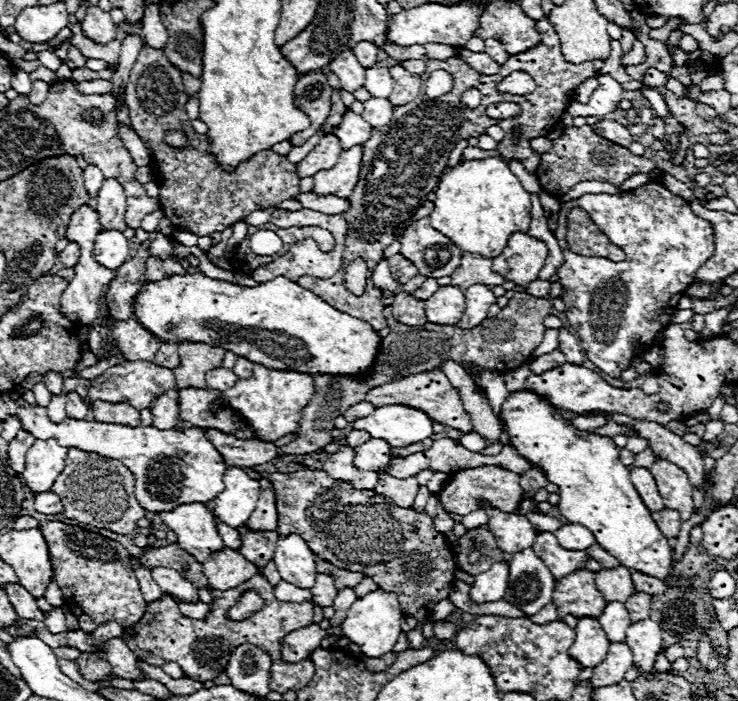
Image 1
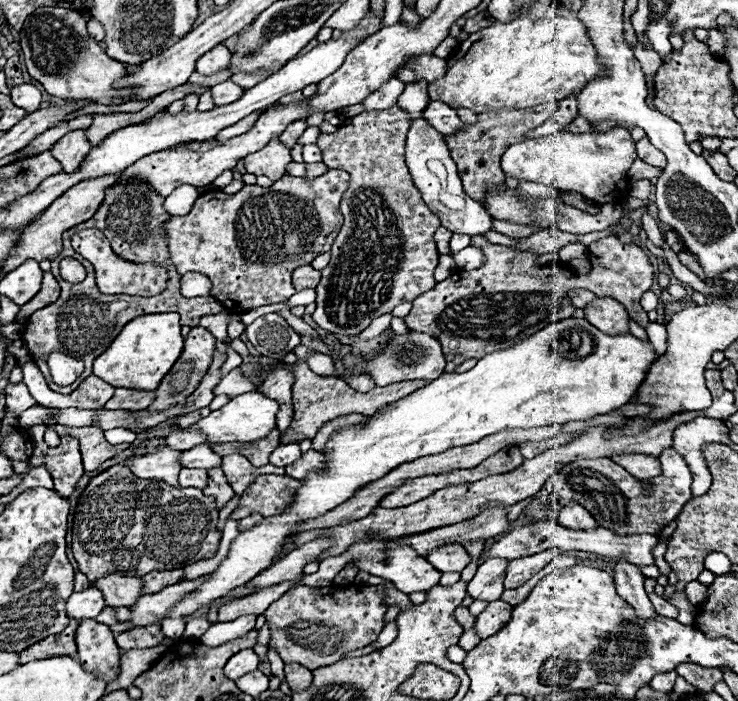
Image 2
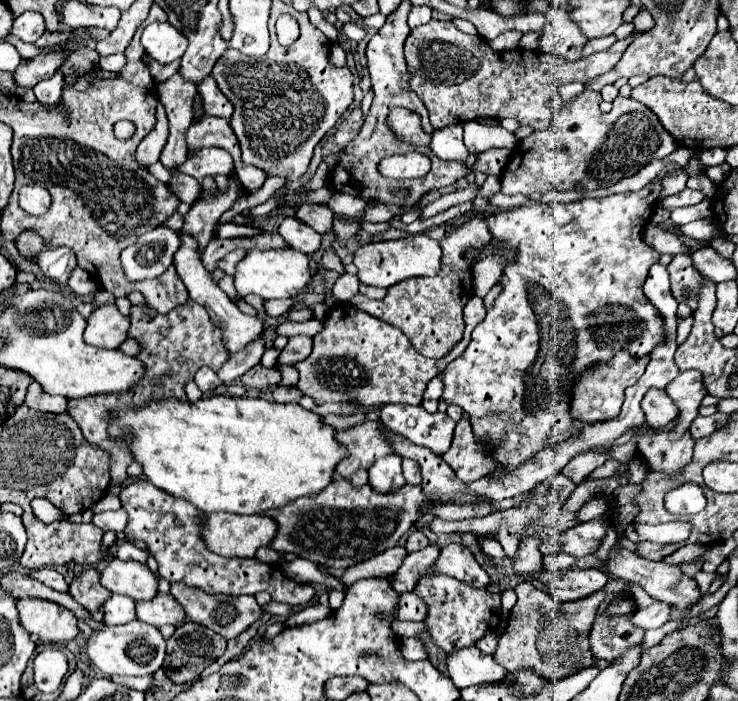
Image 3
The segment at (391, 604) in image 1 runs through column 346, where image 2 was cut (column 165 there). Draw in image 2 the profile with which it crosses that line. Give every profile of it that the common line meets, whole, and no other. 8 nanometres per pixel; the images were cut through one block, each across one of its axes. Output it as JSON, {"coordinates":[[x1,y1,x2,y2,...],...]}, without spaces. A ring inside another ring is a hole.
{"coordinates":[[566,318,546,326,508,350,486,354,464,374,440,374,440,378,428,386,380,408,378,414,368,416,364,424,336,430,328,440,328,450,322,454,326,462,324,468,302,478,294,502,284,514,264,518,250,530,238,534,230,544,226,558,210,578,192,590,192,594,186,594,184,600,176,602,164,620,160,620,164,638,180,638,188,616,266,570,300,532,296,530,296,522,308,522,308,518,326,514,326,510,346,502,352,490,360,490,368,482,382,478,406,462,440,454,452,446,478,442,480,438,506,428,540,428,608,414,630,402,658,358,654,346,646,340,634,338,632,334,608,336,584,318],[560,330,578,332,582,340,580,348,566,350,568,340,562,340,562,350,556,350,556,334,568,334]]}

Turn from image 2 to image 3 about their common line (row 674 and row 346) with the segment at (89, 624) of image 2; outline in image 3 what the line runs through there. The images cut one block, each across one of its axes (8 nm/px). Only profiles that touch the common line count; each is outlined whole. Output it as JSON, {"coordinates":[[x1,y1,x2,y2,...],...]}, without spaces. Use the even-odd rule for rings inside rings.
{"coordinates":[[104,304,90,314,84,340,100,348,118,348,126,340,128,328,130,316,124,316,116,304]]}

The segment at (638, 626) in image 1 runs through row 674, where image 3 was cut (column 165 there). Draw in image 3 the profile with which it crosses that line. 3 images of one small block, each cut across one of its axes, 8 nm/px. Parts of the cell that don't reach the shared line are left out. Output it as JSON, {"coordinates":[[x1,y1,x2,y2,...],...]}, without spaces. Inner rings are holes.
{"coordinates":[[132,620,122,626,106,626,104,630,98,630,90,636,86,642,86,654,90,662,102,670,106,676,122,674,122,676,148,676,162,668,164,662,164,636,158,632,158,628,144,624,140,620]]}

